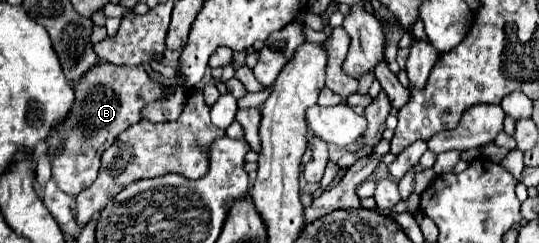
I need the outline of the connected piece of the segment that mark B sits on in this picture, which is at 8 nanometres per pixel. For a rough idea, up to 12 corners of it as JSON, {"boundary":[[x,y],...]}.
{"boundary":[[104,63],[74,85],[46,141],[56,185],[94,183],[102,153],[162,97],[142,65]]}

